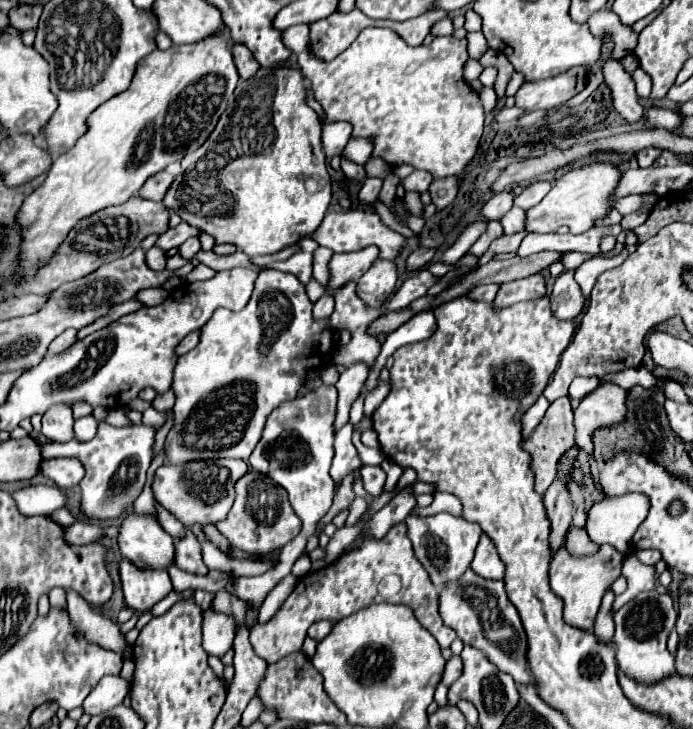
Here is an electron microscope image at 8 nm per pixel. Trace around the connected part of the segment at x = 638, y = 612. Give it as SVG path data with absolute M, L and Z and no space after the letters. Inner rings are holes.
M656 590L642 592L638 598L628 602L614 614L614 622L616 622L616 636L614 636L616 660L626 676L638 680L638 684L650 686L676 672L674 656L666 650L668 634L676 624L676 610L668 594L658 594Z

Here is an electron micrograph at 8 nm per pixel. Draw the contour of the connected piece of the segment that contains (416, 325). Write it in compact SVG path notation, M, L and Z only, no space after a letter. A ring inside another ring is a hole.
M422 312L418 316L414 316L410 322L406 322L402 328L398 328L396 332L388 334L384 346L382 346L382 352L380 356L376 358L376 366L374 366L374 374L370 374L370 380L364 388L364 394L368 394L372 388L376 388L376 382L378 382L378 374L380 374L380 368L386 364L386 358L392 356L400 346L404 344L410 344L410 342L420 342L424 338L430 338L436 330L436 318L432 312Z

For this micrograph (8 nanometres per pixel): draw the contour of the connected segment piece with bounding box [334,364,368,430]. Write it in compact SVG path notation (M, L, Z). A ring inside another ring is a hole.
M354 364L348 370L340 374L340 380L336 384L338 388L338 414L334 422L334 430L340 430L348 422L348 412L356 396L362 392L364 380L368 378L368 368L364 364Z

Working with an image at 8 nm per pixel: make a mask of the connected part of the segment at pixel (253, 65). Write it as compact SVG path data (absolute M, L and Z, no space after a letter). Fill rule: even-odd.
M234 44L232 54L234 54L234 62L236 62L236 68L238 68L238 74L242 80L248 80L250 76L254 76L262 68L254 60L252 52L246 52L246 46L242 46L242 44Z

